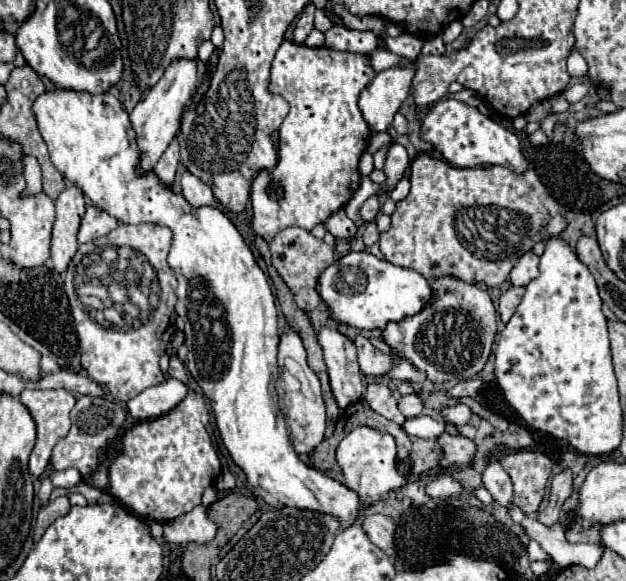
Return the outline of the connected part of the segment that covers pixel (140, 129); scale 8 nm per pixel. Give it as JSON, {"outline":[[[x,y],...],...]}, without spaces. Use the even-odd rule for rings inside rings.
{"outline":[[[175,59],[163,73],[163,77],[139,99],[131,111],[131,125],[137,133],[137,147],[141,155],[141,169],[153,169],[157,159],[163,155],[165,147],[171,143],[179,129],[181,113],[197,87],[197,61],[195,59]]]}

